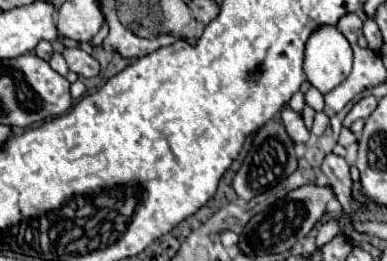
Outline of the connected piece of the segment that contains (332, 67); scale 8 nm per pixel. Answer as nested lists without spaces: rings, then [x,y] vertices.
[[[320,27],[306,43],[304,73],[322,95],[346,81],[352,69],[352,47],[336,27]]]

